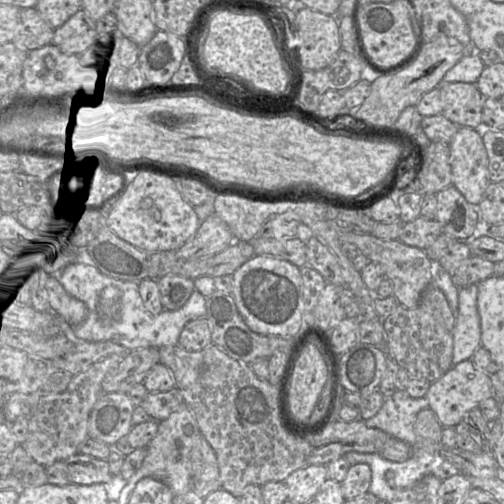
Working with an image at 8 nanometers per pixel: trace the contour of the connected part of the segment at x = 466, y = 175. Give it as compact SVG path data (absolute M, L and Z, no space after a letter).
M459 127L449 143L452 186L472 205L478 205L489 185L488 157L480 133Z

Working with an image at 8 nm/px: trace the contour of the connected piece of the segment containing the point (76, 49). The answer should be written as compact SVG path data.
M80 9L55 29L52 44L67 55L80 55L96 45L96 22Z

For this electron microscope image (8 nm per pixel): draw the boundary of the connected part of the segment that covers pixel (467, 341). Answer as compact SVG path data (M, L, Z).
M477 285L459 289L458 312L455 325L451 330L453 336L453 364L470 360L475 350L481 346L477 297Z

